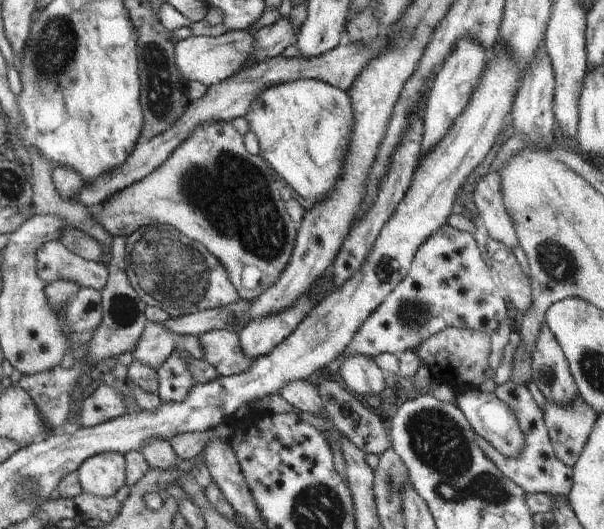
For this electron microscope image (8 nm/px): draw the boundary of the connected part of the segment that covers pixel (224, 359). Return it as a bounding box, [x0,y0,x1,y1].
[197,330,256,377]

